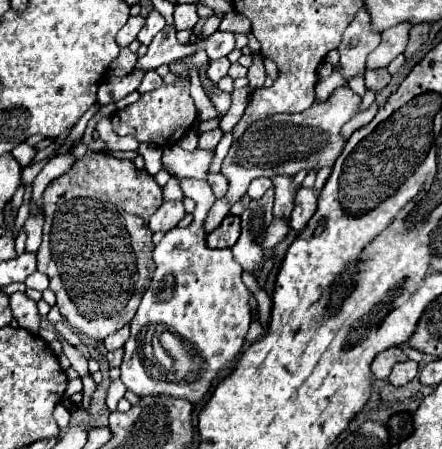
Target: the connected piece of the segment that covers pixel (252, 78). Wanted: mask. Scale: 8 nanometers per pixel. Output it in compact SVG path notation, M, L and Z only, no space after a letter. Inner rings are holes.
M255 53L253 55L252 65L248 68L247 78L249 80L249 86L253 90L264 86L266 77L263 55L261 53Z

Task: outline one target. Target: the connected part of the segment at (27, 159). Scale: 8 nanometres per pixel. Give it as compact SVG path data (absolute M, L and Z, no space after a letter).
M23 142L15 147L11 153L22 167L26 167L35 157L37 150L33 146Z

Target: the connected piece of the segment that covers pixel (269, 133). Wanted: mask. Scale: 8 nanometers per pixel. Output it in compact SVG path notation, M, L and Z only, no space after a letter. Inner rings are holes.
M349 87L335 89L331 97L325 103L313 103L307 111L289 115L281 113L263 121L257 121L251 125L239 141L235 141L223 159L223 169L221 173L229 179L229 191L223 199L217 199L211 211L205 217L205 233L209 235L215 231L221 221L227 217L229 209L233 203L241 199L241 195L247 193L249 183L255 177L273 177L275 173L287 173L287 175L297 175L301 169L315 169L315 167L331 167L339 153L343 151L343 137L341 137L341 127L359 111L361 97L355 95Z

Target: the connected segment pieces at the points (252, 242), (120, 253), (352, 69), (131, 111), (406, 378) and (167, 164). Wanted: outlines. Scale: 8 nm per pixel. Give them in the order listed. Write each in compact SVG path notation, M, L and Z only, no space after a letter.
M271 187L263 197L253 199L241 215L241 237L231 251L235 261L249 273L261 263L263 233L273 221L273 193L275 189Z
M87 153L85 157L81 157L79 161L75 161L75 165L71 167L69 173L65 173L63 177L59 177L57 181L53 181L45 193L43 193L43 215L45 215L45 223L43 223L43 243L37 251L37 271L45 273L49 277L49 289L57 295L57 307L61 311L61 315L69 321L69 325L73 329L77 329L79 333L87 335L87 337L93 337L93 339L105 339L107 335L115 333L117 329L121 329L123 325L127 325L135 311L137 311L137 305L153 277L153 271L155 271L155 263L151 259L151 253L153 253L153 243L151 243L151 229L147 227L147 221L149 217L159 209L159 205L163 203L163 193L161 193L161 187L155 183L155 179L147 173L147 171L137 171L133 167L131 161L123 161L123 159L115 159L107 153Z
M359 9L359 13L355 15L353 23L347 27L343 41L339 45L339 53L341 53L339 69L345 79L345 85L353 77L365 73L365 59L379 45L379 41L381 41L379 33L371 31L369 13L365 9Z
M173 83L173 85L161 85L159 89L141 95L133 105L117 111L111 121L117 135L133 135L139 143L153 143L165 147L169 143L179 141L191 129L195 119L197 111L189 95L189 85Z
M415 361L397 363L397 365L391 369L389 383L391 383L391 385L395 385L395 387L401 387L401 385L409 383L415 375L417 375L417 363L415 363Z
M169 145L163 149L161 165L173 177L203 179L209 171L211 159L213 159L213 153L209 153L209 151L203 151L203 149L185 151L179 145Z

